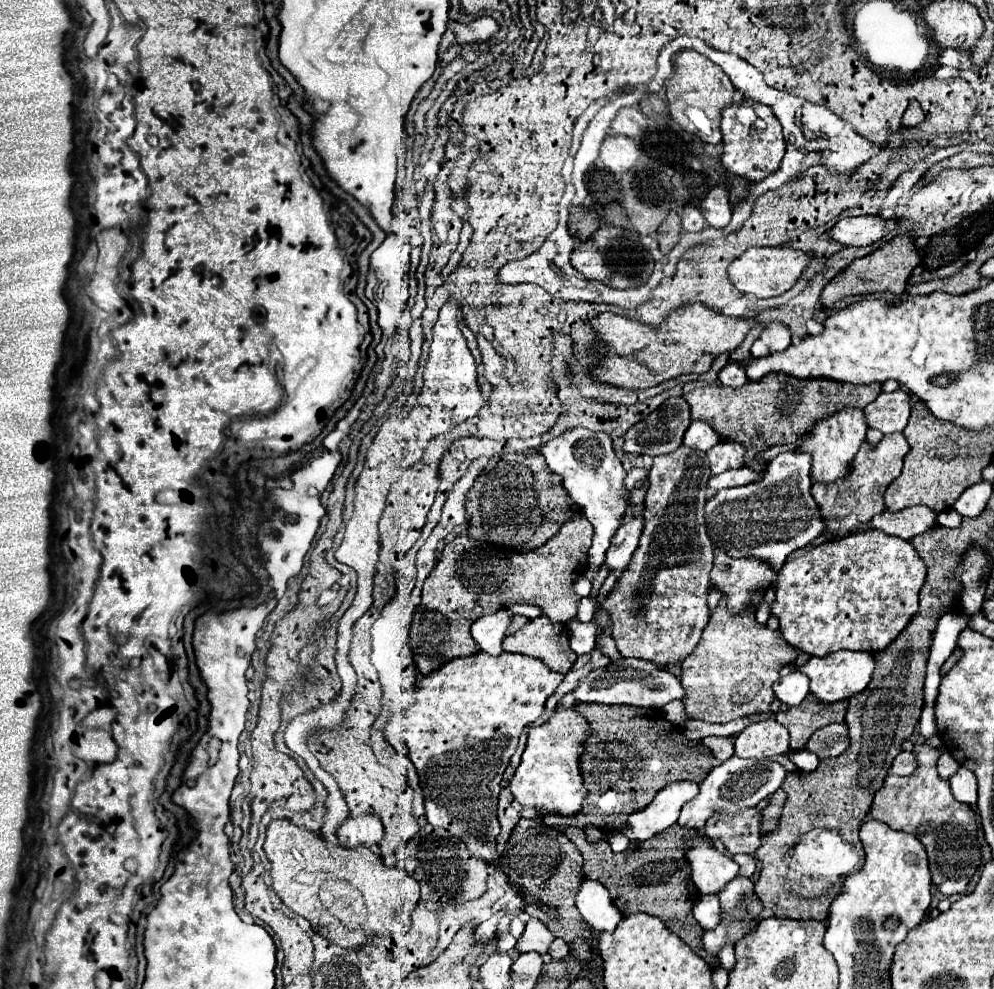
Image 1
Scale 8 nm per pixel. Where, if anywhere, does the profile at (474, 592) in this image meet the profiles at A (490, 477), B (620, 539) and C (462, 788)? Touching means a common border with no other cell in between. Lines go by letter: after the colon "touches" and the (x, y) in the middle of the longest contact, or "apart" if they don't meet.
A: touches (545, 542)
B: apart
C: touches (448, 662)

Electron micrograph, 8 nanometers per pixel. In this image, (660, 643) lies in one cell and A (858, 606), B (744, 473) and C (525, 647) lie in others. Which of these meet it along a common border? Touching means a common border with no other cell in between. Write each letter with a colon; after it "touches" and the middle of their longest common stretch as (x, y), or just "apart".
A: touches (711, 568)
B: touches (707, 483)
C: apart

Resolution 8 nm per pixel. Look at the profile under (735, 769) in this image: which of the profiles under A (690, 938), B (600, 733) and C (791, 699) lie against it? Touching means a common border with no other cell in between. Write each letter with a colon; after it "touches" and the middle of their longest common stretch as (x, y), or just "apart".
A: touches (687, 828)
B: touches (708, 772)
C: apart

